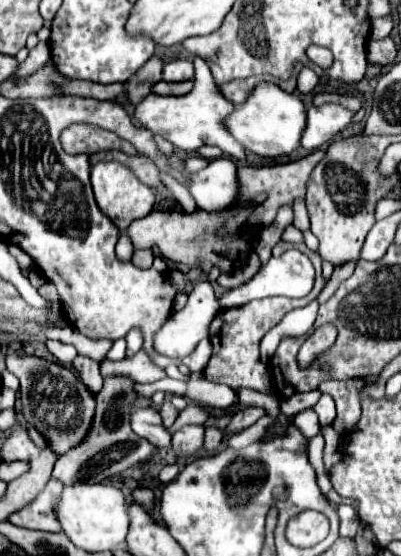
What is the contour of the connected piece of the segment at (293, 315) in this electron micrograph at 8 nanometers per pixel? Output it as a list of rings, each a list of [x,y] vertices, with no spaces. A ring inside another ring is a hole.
[[[311,302],[305,308],[289,312],[269,334],[265,334],[265,338],[261,342],[261,360],[269,362],[283,338],[307,336],[309,330],[313,328],[313,322],[315,322],[315,316],[317,316],[317,308],[319,308],[317,302]]]

